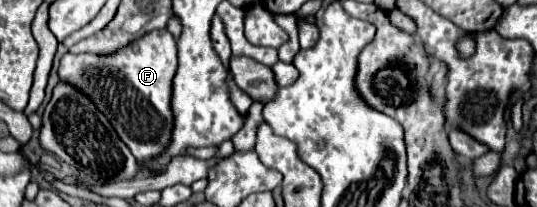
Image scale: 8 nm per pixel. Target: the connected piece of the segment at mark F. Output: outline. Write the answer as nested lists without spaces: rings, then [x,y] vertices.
[[[149,31],[125,49],[115,51],[115,55],[73,55],[65,53],[59,63],[59,79],[63,83],[75,85],[83,95],[87,95],[95,107],[103,111],[119,139],[131,149],[137,163],[157,157],[165,151],[171,129],[171,81],[177,71],[177,45],[175,37],[163,31]]]

